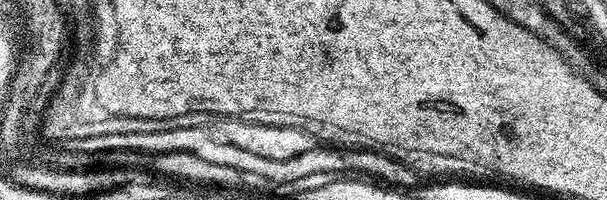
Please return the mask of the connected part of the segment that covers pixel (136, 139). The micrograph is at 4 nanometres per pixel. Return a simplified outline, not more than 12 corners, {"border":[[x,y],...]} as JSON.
{"border":[[171,127],[68,140],[67,152],[191,153],[276,184],[344,173],[350,159],[328,145],[274,161],[222,145],[206,129]]}

